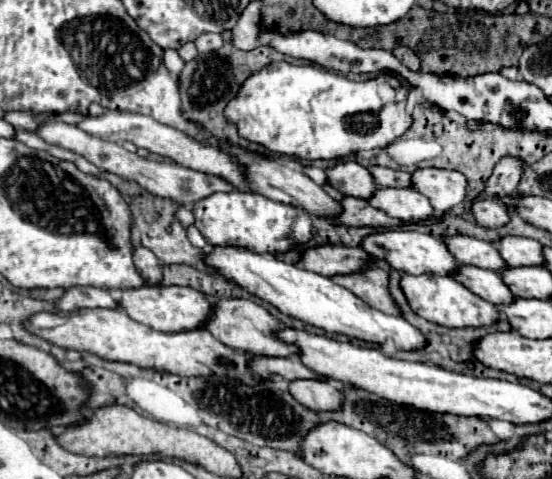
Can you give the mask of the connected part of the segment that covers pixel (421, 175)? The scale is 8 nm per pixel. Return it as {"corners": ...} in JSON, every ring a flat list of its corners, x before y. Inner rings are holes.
{"corners":[[419,168,413,172,413,186,417,192,425,194,435,210,435,216,445,214,455,204,461,204,467,190,467,180,461,172,439,170,439,168]]}

